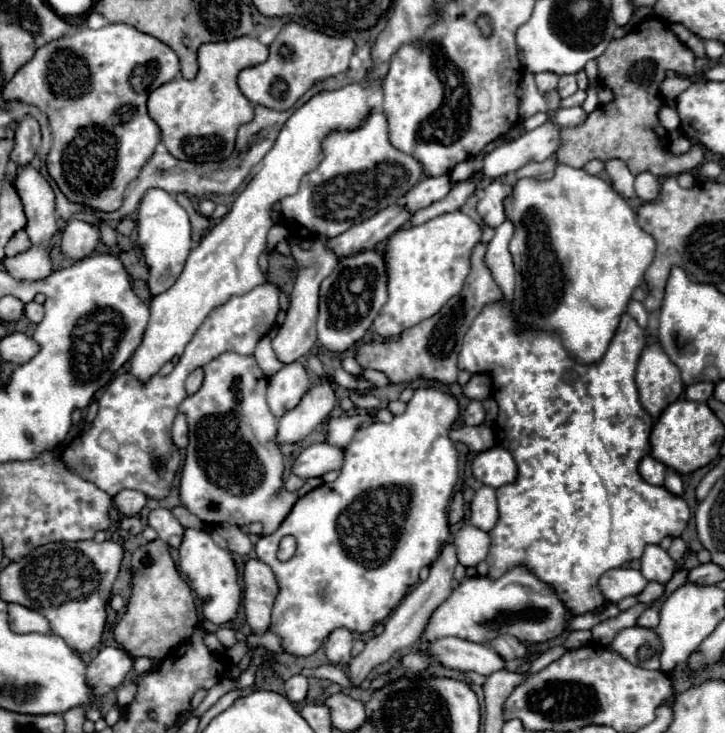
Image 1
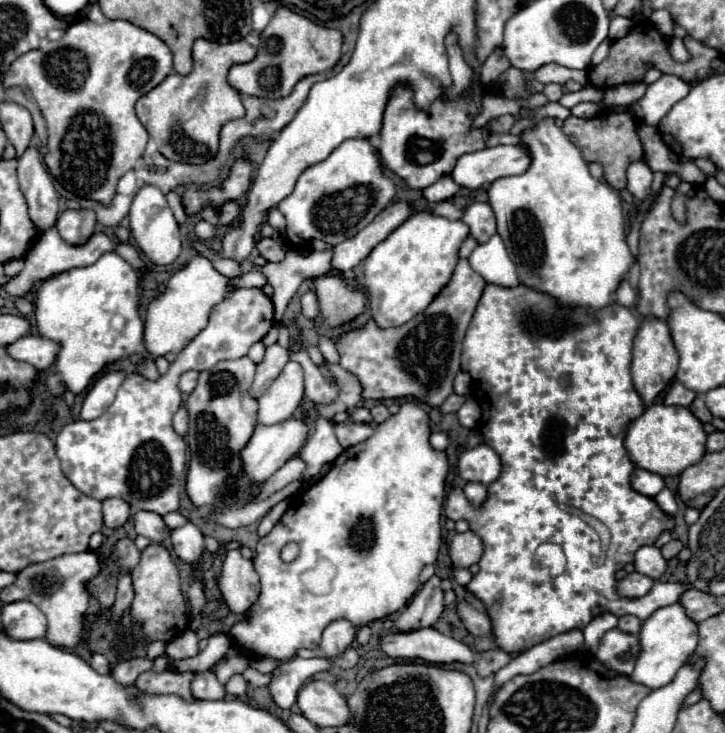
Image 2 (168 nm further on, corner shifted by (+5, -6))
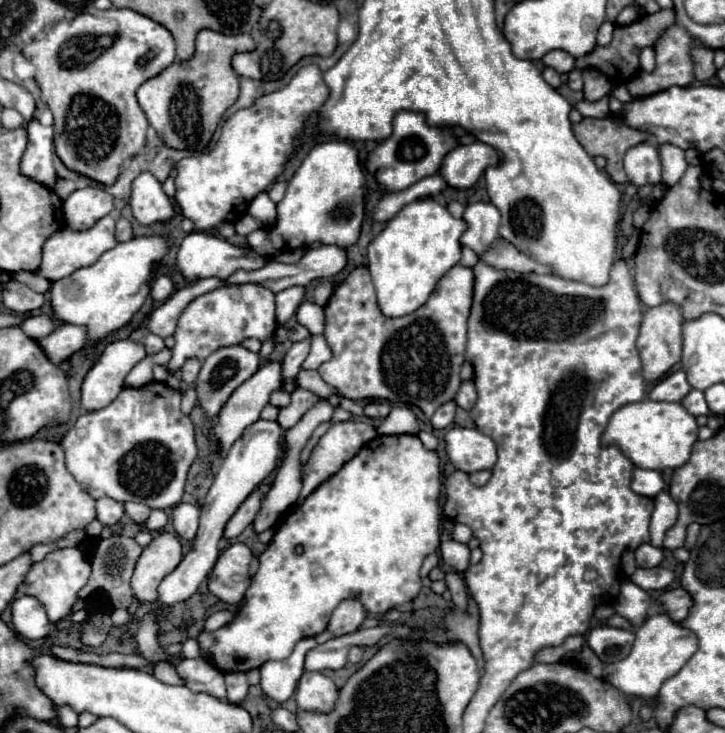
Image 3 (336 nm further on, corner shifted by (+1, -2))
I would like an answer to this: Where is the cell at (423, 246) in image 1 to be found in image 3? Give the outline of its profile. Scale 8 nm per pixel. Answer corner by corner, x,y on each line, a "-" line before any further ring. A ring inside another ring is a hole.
416,199
400,209
368,245
368,269
378,293
380,311
386,317
404,317
426,303
438,279
460,261
460,235
466,231
464,219
454,219
448,209
434,199

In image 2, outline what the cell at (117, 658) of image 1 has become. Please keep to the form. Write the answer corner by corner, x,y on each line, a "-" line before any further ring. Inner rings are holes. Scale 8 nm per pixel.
92,655
90,667
92,667
94,671
102,673
102,675
108,675
108,673
110,673
110,663
108,663
108,659
106,659
104,655

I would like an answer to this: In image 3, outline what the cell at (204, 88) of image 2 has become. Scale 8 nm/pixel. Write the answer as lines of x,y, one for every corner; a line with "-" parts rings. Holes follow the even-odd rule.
202,29
196,37
196,53
188,61
176,61
138,89
138,103
160,139
174,149
204,151
226,109
238,99
238,75
230,65
234,53
252,51
254,39
246,33
222,35

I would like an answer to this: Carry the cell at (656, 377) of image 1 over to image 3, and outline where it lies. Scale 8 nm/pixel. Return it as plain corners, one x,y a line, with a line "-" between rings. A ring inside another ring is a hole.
660,303
658,307
650,307
644,313
644,321
642,321
642,329
640,329
636,345
640,351
640,359
642,359
642,373
648,383
662,377
674,363
680,361
682,323
684,323
682,309
676,303

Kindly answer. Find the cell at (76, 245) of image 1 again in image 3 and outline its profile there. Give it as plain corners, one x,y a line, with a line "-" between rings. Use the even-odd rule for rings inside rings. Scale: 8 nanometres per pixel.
84,187
70,193
64,201
66,225
74,231
84,231
92,227
98,219
114,209
114,197
106,189

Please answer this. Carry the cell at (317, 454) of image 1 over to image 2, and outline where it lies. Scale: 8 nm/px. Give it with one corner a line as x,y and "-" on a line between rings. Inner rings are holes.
292,457
284,467
280,467
270,479
264,481
262,491
260,491
260,495
254,501
270,497
274,491
280,491
282,487
286,487
292,481
300,481
302,475
304,475
304,469
306,469
306,463
300,457

